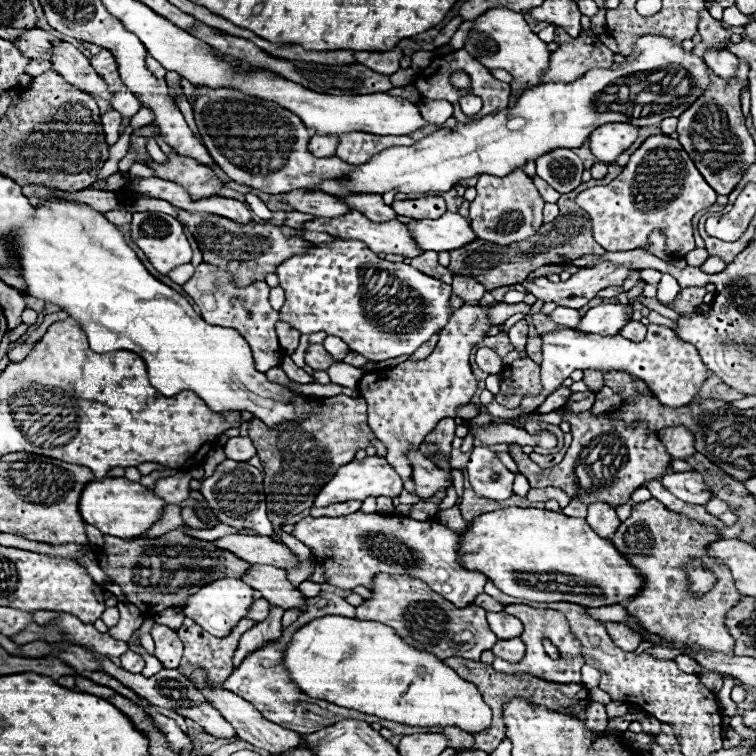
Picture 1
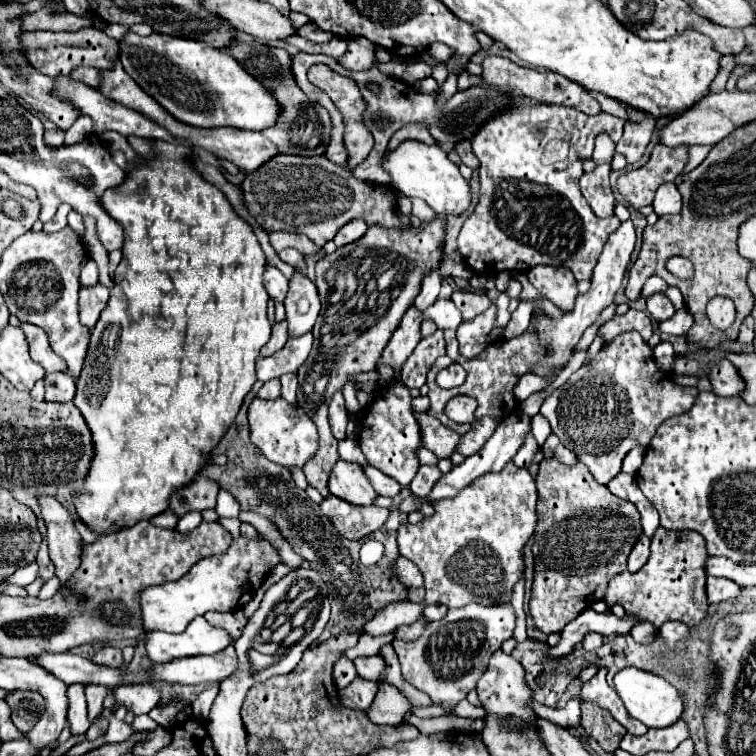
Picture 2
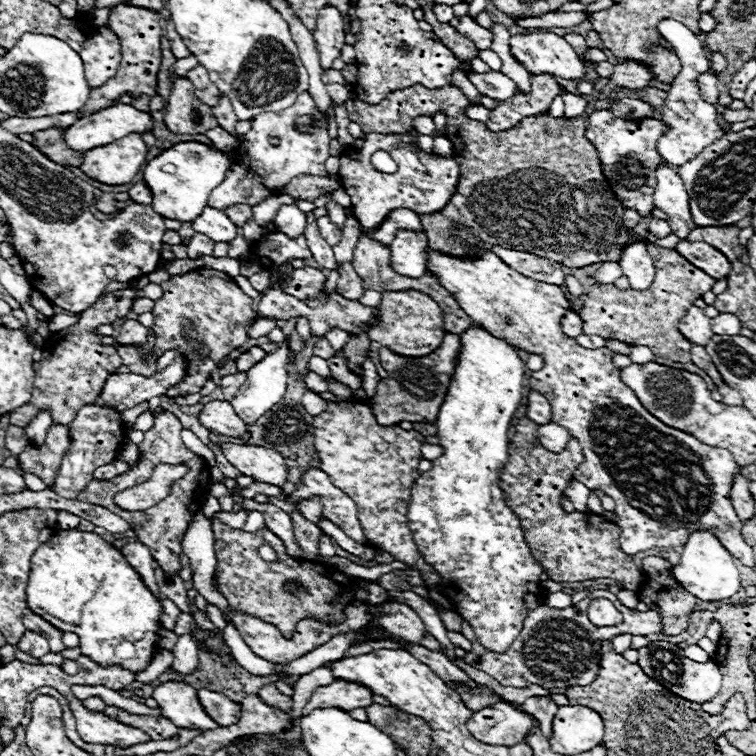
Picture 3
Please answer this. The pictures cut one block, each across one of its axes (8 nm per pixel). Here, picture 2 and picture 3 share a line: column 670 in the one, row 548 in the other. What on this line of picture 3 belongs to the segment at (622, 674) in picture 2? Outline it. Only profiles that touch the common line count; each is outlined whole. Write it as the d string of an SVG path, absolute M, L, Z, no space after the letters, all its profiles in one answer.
M708 530L692 532L692 536L688 538L688 542L684 546L680 562L674 566L674 576L692 596L696 596L698 600L706 600L706 602L730 600L742 588L738 568L732 562L732 556L718 542L718 538L714 534L710 534Z

